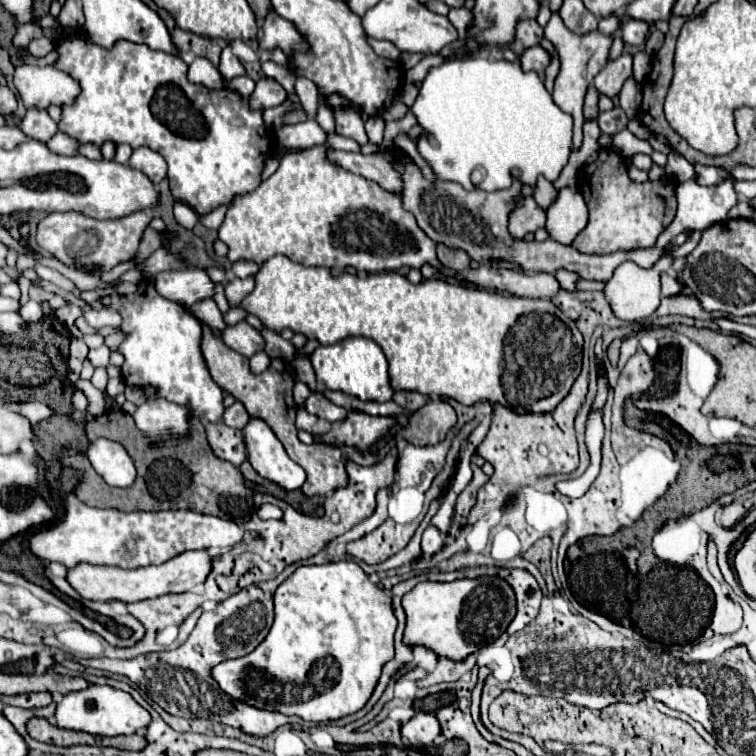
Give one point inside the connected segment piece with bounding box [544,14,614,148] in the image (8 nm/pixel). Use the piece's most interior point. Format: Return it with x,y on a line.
581,57

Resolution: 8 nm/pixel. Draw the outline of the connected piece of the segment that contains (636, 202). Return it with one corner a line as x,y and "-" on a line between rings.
602,148
598,158
578,172
578,190
588,206
588,224
574,238
572,248
584,254
612,254
618,250
636,250
654,246
666,228
668,182
634,184
628,178
626,160
614,150

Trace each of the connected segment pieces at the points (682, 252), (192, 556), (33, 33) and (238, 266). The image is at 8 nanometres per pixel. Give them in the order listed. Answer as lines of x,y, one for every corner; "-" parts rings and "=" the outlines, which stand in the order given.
696,230
688,240
686,240
686,244
684,246
680,246
680,248
674,248
674,256
686,256
686,254
690,254
694,248
696,248
696,244
700,242
700,236
702,236
702,232
704,230
=
194,550
184,552
174,558
170,558
164,564
158,566
144,566
136,570
122,570
114,566
92,566
92,564
78,564
74,568
68,568
66,580
70,586
88,600
122,600
122,602
138,602
146,598
156,598
168,592
188,592
196,584
202,584
210,572
210,554
206,550
=
28,22
28,24
24,24
24,26
18,28
18,34
14,36
14,44
28,46
30,40
40,38
40,36
42,36
42,28
38,24
34,24
34,22
=
236,262
234,266
234,274
238,276
238,278
254,278
256,274
258,274
258,270
260,270
260,266
258,264
254,264
254,262

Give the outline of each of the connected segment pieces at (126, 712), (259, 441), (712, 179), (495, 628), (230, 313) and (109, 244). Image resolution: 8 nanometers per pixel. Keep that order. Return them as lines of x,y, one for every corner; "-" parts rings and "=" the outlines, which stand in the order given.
88,686
80,692
70,692
56,706
56,726
64,730
80,730
94,736
140,734
150,724
150,714
128,694
110,686
=
250,418
242,432
248,462
262,478
282,486
284,490
296,490
304,484
306,472
286,454
282,442
264,420
=
696,166
696,174
698,174
698,182
700,184
716,184
716,182
724,182
724,178
734,180
732,174
726,174
722,168
714,168
714,166
=
482,576
454,582
420,582
402,598
406,612
406,646
424,646
454,662
466,660
472,652
492,644
516,614
516,596
500,576
=
232,308
229,309
226,313
223,313
223,318
226,320
226,324
230,324
230,326
234,326
234,324
238,324
238,322
242,322
246,316
248,316
248,312
246,310
242,310
242,308
=
52,212
38,224
36,240
44,250
48,250
66,266
98,264
104,272
108,272
110,268
114,268
122,260
128,260
136,252
138,240
148,222
148,212
134,212
120,220
94,220
78,212

